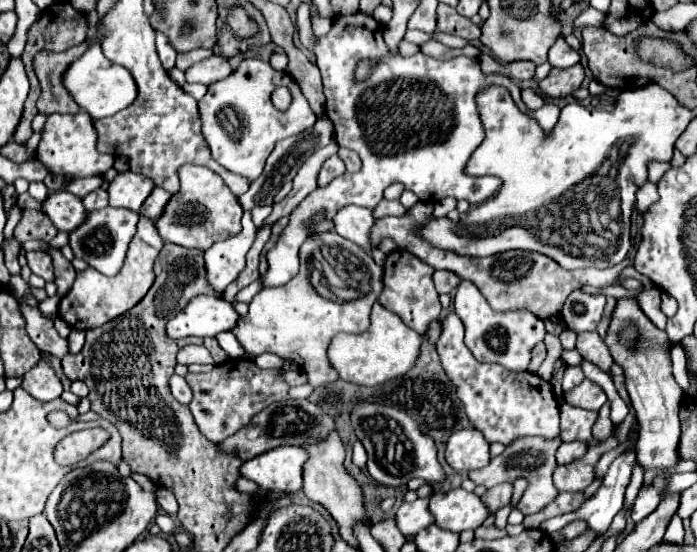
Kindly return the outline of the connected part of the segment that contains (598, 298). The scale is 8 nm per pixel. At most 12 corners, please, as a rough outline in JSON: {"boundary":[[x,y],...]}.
{"boundary":[[572,291],[562,307],[566,327],[594,331],[604,295]]}

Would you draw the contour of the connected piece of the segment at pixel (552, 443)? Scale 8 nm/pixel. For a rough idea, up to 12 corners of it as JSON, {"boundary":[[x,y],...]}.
{"boundary":[[522,437],[484,469],[492,489],[524,477],[520,511],[536,513],[558,497],[552,473],[562,439]]}

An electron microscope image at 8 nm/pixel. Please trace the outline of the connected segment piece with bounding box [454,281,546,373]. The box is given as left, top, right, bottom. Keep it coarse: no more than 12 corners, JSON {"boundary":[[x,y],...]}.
{"boundary":[[472,281],[454,311],[480,363],[528,371],[544,323],[524,309],[494,311]]}

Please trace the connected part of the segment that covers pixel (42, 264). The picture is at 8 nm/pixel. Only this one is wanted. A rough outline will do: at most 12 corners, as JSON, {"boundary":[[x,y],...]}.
{"boundary":[[26,253],[32,273],[46,281],[54,279],[48,253]]}

